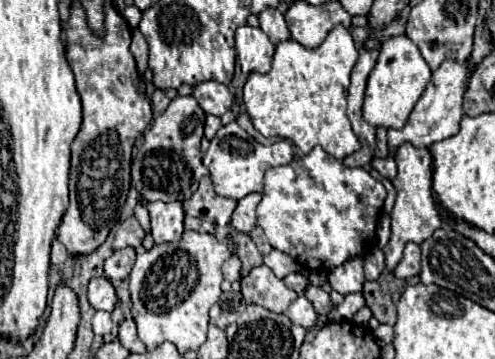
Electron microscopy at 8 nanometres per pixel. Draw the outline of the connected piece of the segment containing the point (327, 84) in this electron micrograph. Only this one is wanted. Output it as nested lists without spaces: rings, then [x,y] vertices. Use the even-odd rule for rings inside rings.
[[[337,25],[317,49],[307,49],[293,39],[279,43],[271,71],[265,75],[251,73],[243,89],[243,101],[255,129],[263,137],[291,139],[305,155],[315,145],[339,161],[355,153],[361,145],[345,111],[349,73],[357,55],[357,45],[343,25]]]

